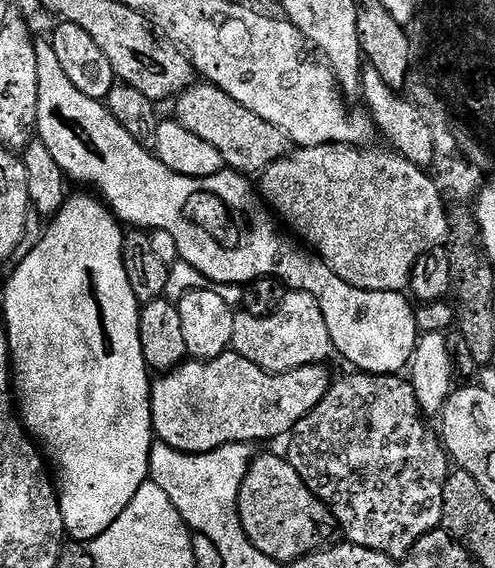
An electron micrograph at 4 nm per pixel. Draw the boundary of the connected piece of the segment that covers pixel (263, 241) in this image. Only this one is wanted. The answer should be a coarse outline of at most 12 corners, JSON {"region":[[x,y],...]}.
{"region":[[37,41],[34,130],[121,223],[209,283],[314,296],[333,351],[399,375],[403,293],[359,290],[243,173],[182,176]]}

